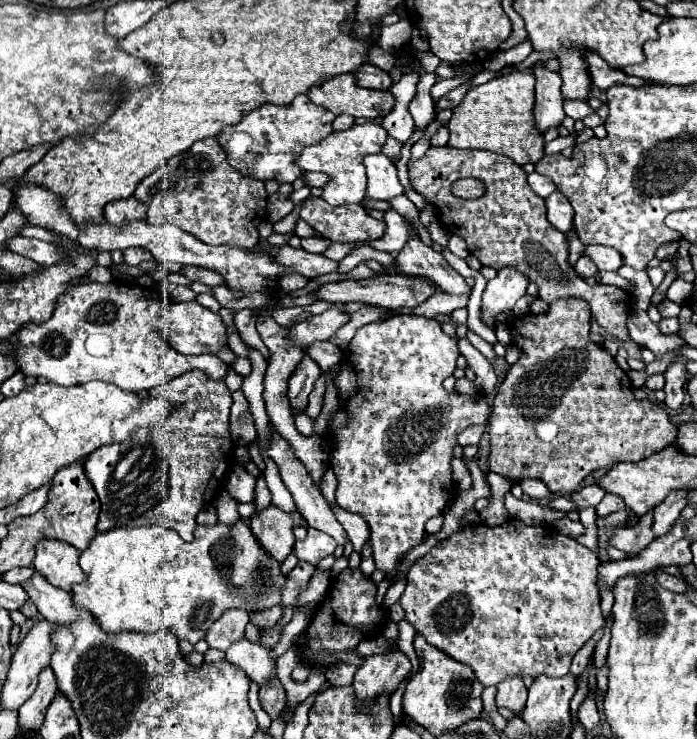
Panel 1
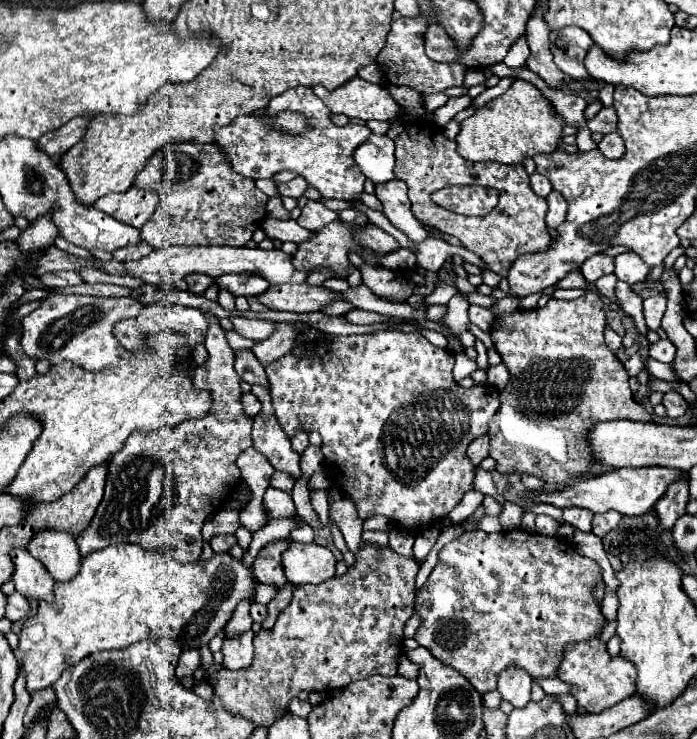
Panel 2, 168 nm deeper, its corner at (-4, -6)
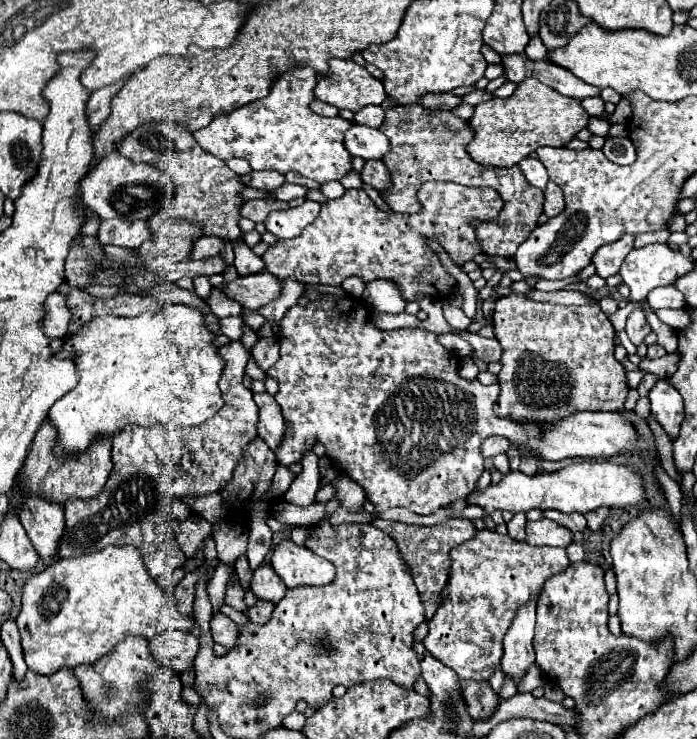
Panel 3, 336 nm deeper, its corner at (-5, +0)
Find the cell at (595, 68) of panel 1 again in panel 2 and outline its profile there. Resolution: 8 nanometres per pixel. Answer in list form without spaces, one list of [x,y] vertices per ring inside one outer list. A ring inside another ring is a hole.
[[[568,26],[564,30],[550,32],[552,56],[554,64],[574,80],[586,80],[588,74],[584,70],[584,56],[592,46],[592,38],[586,30]]]

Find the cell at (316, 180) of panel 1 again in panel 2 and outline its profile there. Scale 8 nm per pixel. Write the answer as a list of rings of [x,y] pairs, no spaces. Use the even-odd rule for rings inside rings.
[[[294,178],[286,184],[276,184],[280,196],[290,196],[290,198],[300,198],[304,194],[304,190],[308,188],[308,182],[304,178]]]

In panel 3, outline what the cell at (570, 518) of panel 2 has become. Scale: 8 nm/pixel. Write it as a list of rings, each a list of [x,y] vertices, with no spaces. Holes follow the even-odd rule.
[[[549,510],[549,512],[545,512],[545,518],[557,522],[557,524],[563,524],[563,526],[569,528],[571,532],[581,532],[581,530],[587,528],[585,516],[583,516],[583,514],[577,514],[577,512],[565,514],[565,512],[553,512],[553,510]]]

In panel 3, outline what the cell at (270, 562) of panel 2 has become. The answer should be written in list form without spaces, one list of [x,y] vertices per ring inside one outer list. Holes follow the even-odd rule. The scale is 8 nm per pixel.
[[[269,562],[261,564],[255,572],[253,572],[253,578],[251,578],[251,590],[255,592],[257,598],[261,600],[271,600],[271,602],[279,602],[285,592],[287,592],[287,586],[283,584],[281,578],[277,578],[275,570],[271,568]]]

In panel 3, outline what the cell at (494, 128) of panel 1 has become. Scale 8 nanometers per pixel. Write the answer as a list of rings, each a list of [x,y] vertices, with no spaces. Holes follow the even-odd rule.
[[[535,78],[519,82],[517,90],[509,98],[491,98],[475,106],[469,120],[473,140],[467,144],[471,160],[483,166],[513,166],[527,158],[539,146],[565,146],[579,130],[587,126],[589,116],[581,108],[579,100],[567,98],[553,88],[541,84]]]

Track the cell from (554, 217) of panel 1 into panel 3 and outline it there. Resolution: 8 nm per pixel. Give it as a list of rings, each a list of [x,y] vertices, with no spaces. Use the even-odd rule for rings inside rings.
[[[549,182],[545,188],[545,216],[553,218],[557,214],[561,214],[565,208],[563,204],[563,192],[555,182]]]

